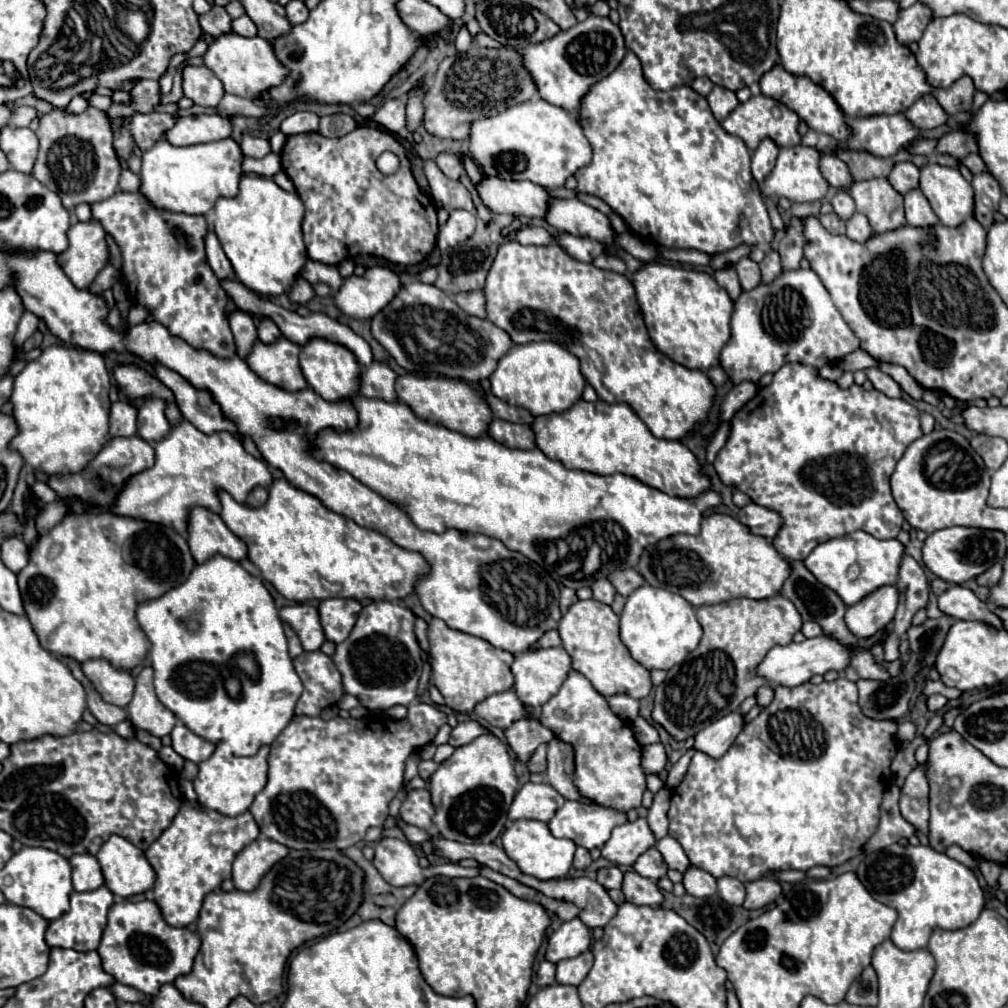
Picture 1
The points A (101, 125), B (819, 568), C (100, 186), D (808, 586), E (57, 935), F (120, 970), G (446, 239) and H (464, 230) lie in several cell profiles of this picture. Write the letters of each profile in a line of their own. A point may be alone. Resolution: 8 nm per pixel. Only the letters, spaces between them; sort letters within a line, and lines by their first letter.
A C
B
D
E
F
G H

